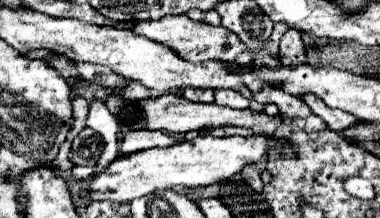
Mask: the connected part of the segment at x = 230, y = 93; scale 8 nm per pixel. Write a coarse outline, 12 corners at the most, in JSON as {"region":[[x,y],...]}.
{"region":[[217,90],[215,102],[221,106],[249,108],[249,100],[237,90]]}

